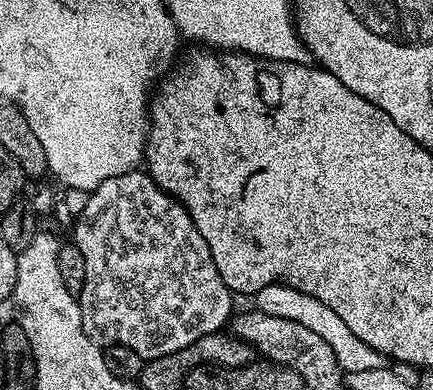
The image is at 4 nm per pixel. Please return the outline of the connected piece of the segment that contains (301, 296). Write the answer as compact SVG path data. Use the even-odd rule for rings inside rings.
M271 283L265 289L255 292L253 302L255 302L253 303L254 310L269 313L269 317L286 317L288 321L297 321L297 325L305 325L305 329L317 333L317 337L321 337L329 345L329 349L333 349L344 372L362 373L365 369L381 369L388 366L389 360L381 353L377 353L377 349L369 349L369 345L365 345L361 337L356 337L347 328L345 321L341 321L341 317L337 317L337 313L329 309L329 305L321 305L317 297L309 297L309 293L301 293L301 289Z

